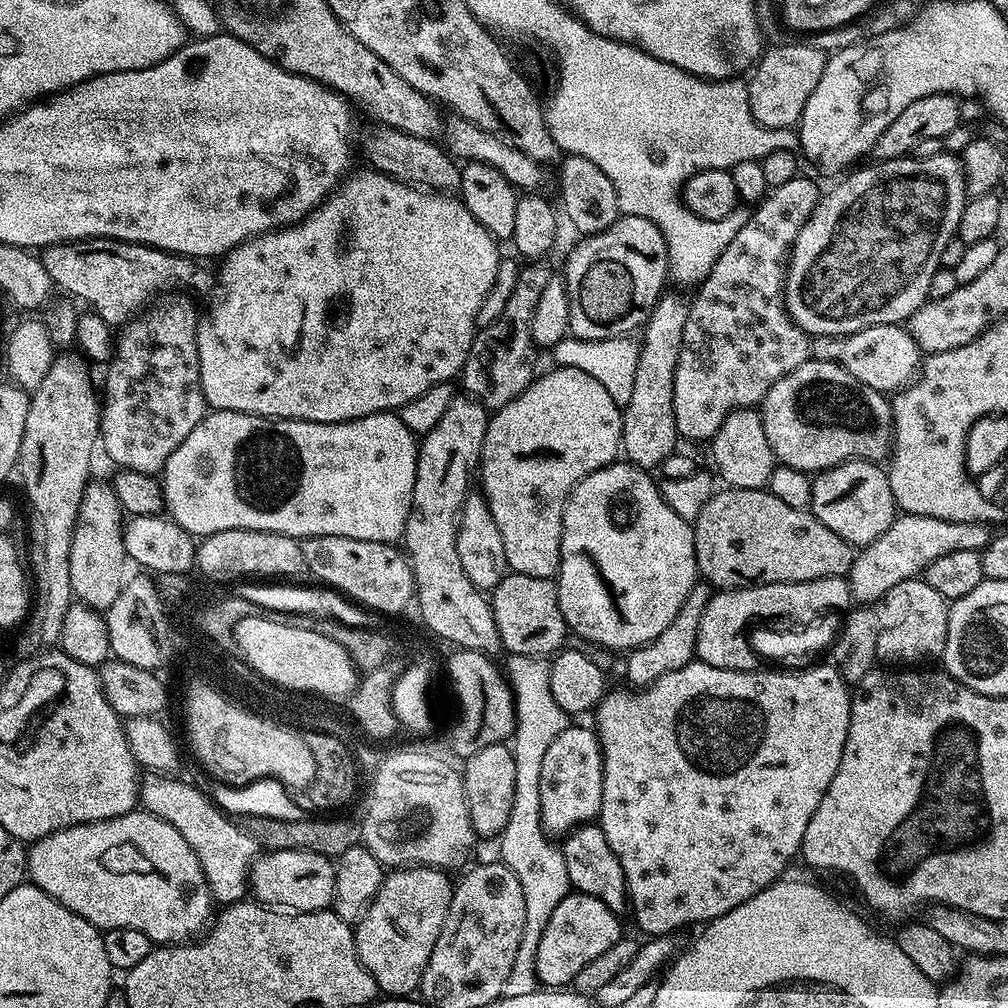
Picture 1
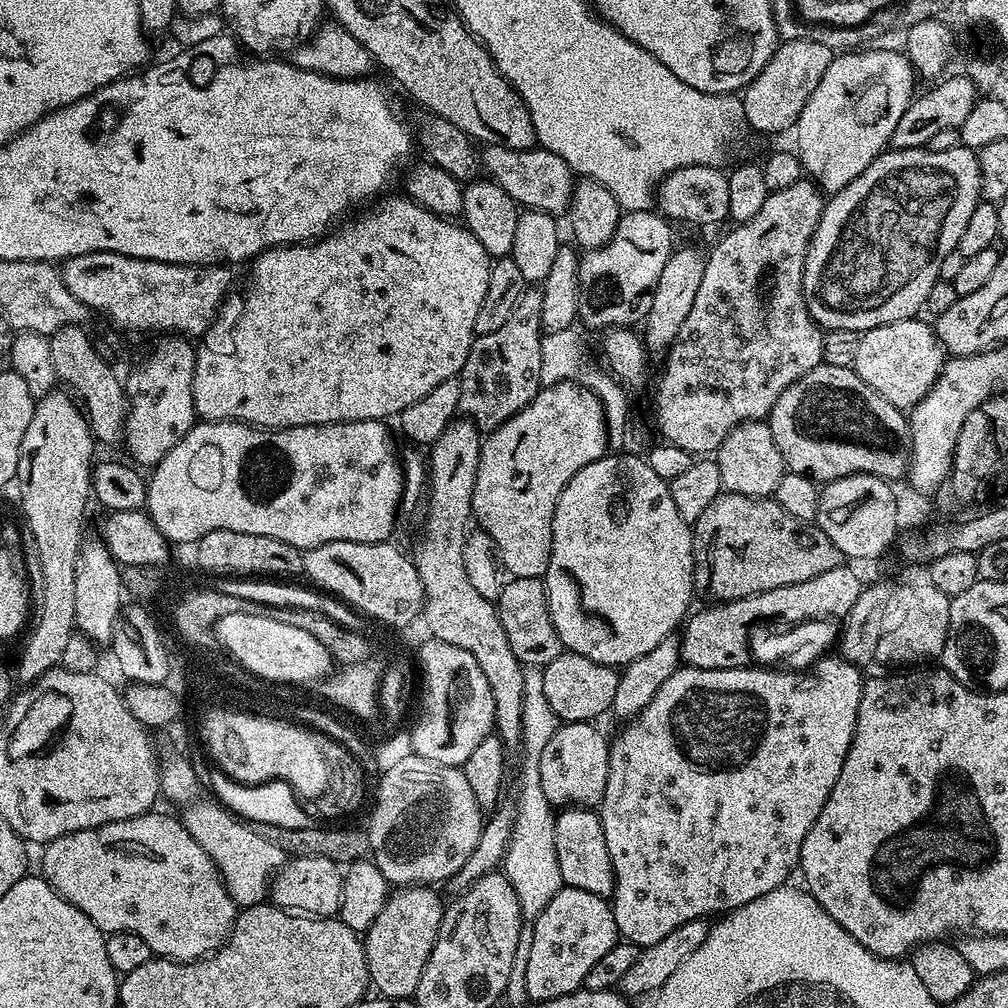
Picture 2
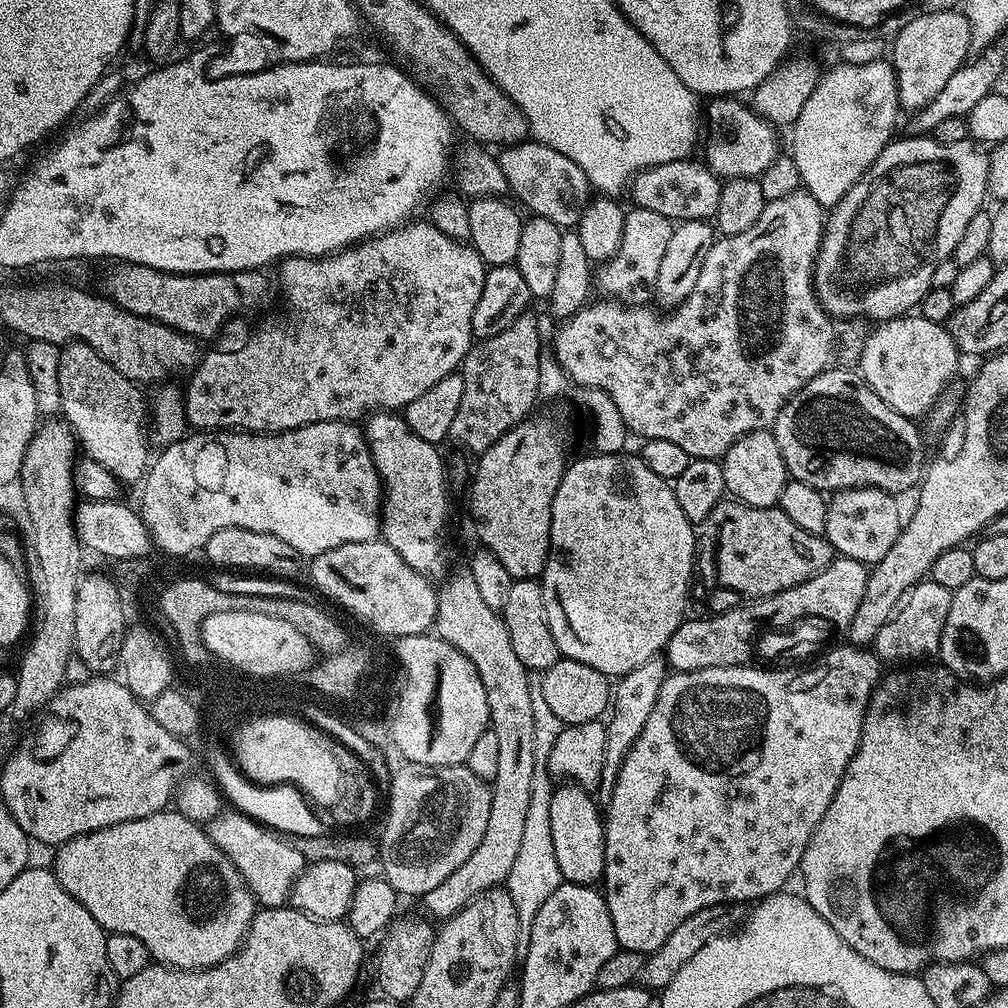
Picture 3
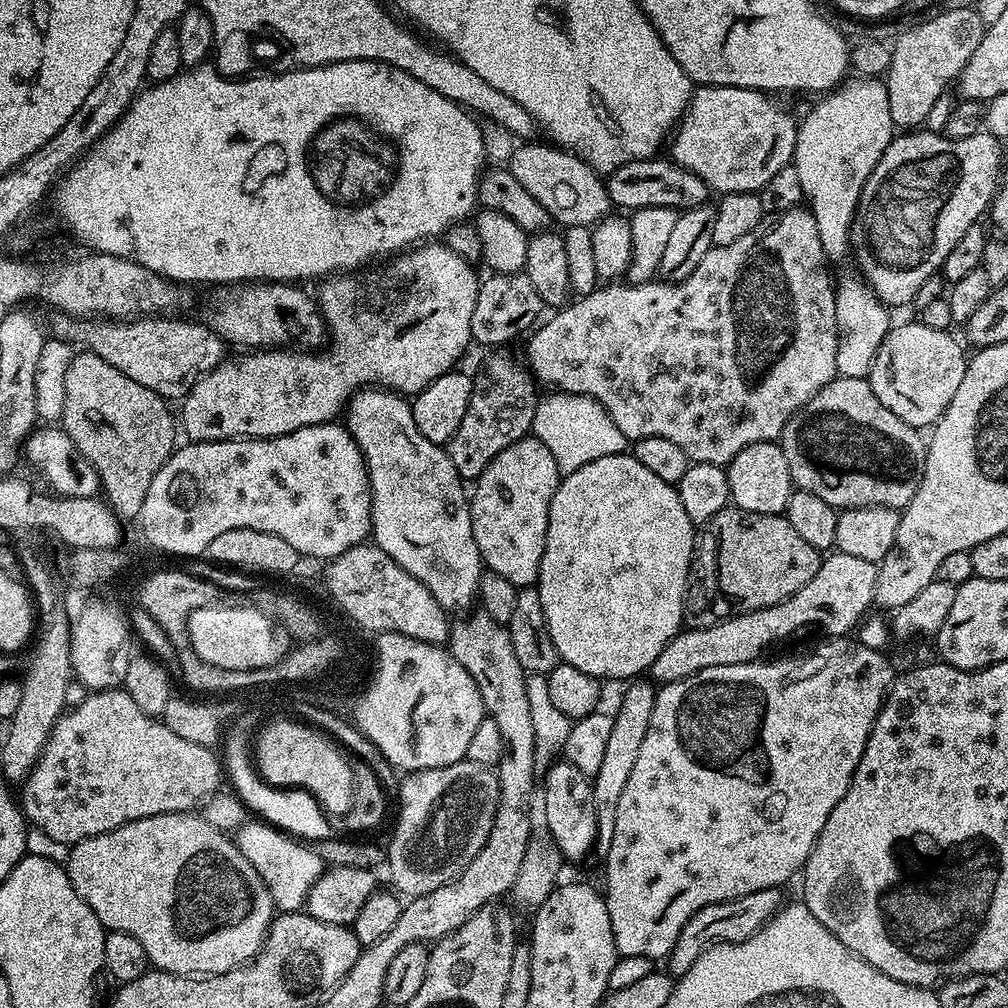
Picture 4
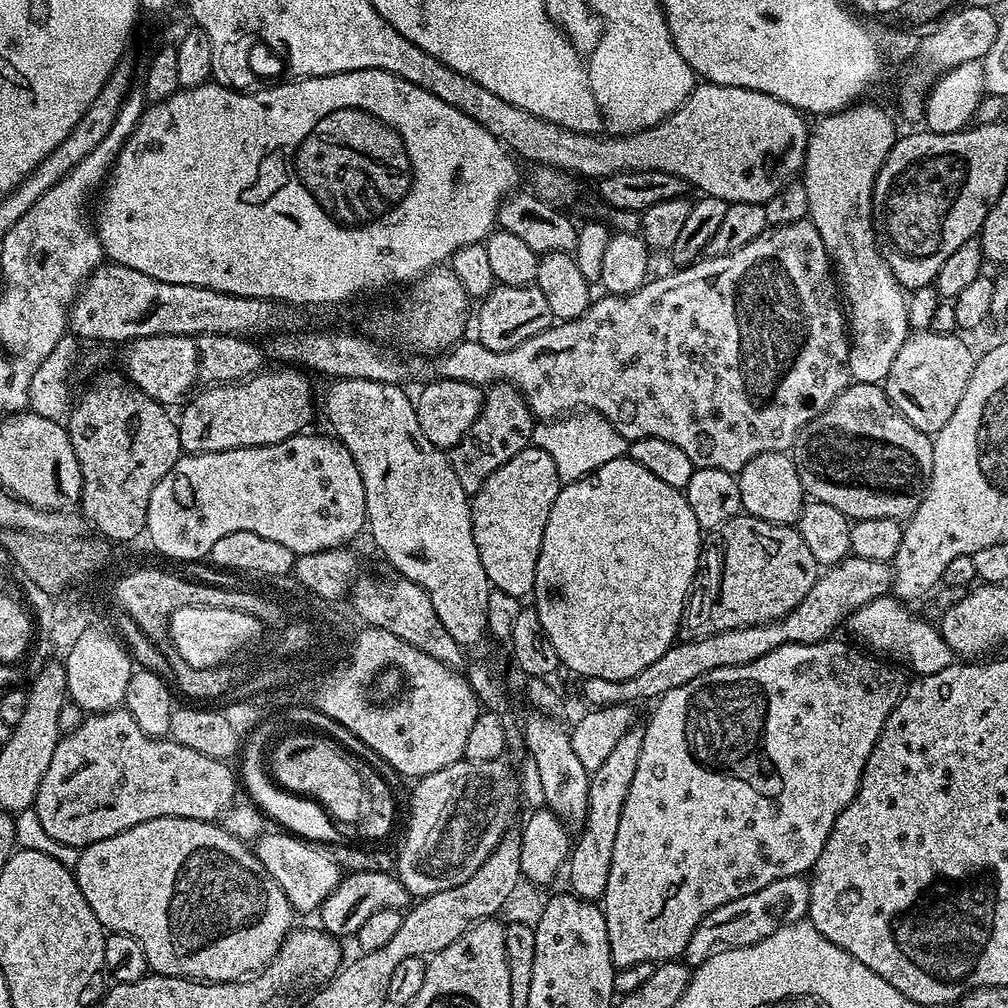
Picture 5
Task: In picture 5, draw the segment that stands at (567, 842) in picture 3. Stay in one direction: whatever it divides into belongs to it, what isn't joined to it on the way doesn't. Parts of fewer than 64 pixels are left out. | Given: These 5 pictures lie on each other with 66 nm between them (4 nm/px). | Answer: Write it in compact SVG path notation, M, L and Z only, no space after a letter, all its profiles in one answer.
M543 714L531 715L522 720L522 744L523 747L528 747L528 752L536 763L536 780L540 783L541 794L544 795L543 807L553 812L569 829L583 829L588 809L590 773L574 754L572 737L567 727L563 728L556 724L560 722L553 722Z

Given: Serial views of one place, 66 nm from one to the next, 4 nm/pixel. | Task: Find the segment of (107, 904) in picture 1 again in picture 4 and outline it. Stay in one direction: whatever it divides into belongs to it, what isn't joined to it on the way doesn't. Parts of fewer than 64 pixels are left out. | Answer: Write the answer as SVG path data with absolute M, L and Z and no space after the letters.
M195 811L154 814L150 818L142 818L118 826L106 834L79 840L77 844L71 845L66 871L74 890L78 890L78 894L86 902L86 906L90 906L90 910L94 910L94 914L104 923L108 932L121 932L130 934L130 938L138 938L138 942L142 942L142 946L146 946L149 965L162 972L173 972L176 976L191 976L193 978L217 976L223 972L234 970L241 964L248 963L260 953L260 948L268 936L268 927L272 925L274 919L272 895L262 882L258 872L250 866L250 862L246 862L246 858L242 858L242 852L238 850L233 839L215 829L214 826L210 826Z

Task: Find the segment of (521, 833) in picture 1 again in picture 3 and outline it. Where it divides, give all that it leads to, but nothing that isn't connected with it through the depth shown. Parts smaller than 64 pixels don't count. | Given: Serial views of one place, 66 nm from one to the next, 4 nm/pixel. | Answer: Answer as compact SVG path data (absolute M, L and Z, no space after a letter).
M533 683L530 690L530 703L534 705L534 782L530 786L530 811L526 813L526 827L522 833L522 843L518 849L518 858L514 858L514 866L506 881L506 891L514 902L514 910L518 910L518 946L517 961L526 958L526 950L530 950L530 926L534 926L534 914L538 914L542 902L558 890L562 882L558 870L558 857L554 855L554 841L550 834L550 798L554 787L553 777L548 771L548 759L554 742L558 742L558 734L562 727L559 718L549 709L542 698L542 686Z

